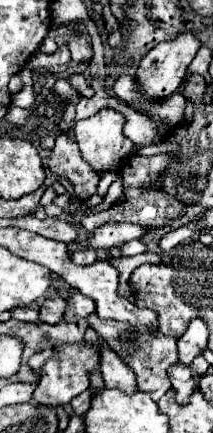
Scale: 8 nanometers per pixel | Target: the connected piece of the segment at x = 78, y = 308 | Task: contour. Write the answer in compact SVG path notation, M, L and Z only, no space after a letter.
M78 292L78 294L70 296L68 306L66 306L66 312L64 312L64 318L68 322L74 322L74 320L80 320L80 318L88 318L94 310L96 310L94 308L94 302Z

